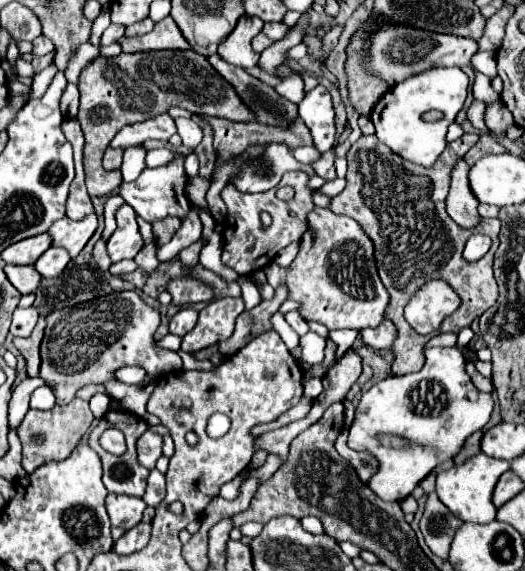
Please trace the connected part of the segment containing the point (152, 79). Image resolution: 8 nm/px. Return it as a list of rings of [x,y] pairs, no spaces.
[[[158,50],[120,54],[114,58],[96,58],[80,76],[80,124],[86,136],[84,170],[90,196],[106,196],[122,184],[120,172],[108,172],[102,166],[102,154],[114,134],[126,126],[150,116],[164,114],[170,106],[186,108],[192,114],[206,114],[234,122],[250,122],[254,114],[240,102],[234,88],[212,68],[206,56],[194,50]]]

